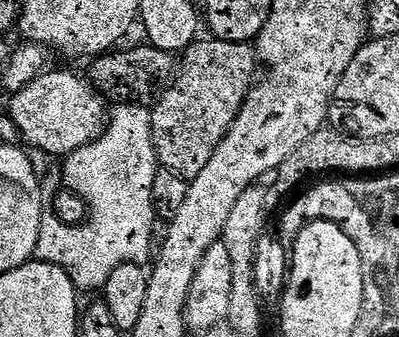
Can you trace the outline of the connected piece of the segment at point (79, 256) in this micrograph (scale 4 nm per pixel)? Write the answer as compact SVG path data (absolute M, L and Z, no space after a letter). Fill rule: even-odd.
M143 104L115 105L107 117L104 133L94 142L71 152L63 164L63 187L84 200L87 212L96 212L96 232L92 232L92 236L96 236L96 240L92 240L92 244L96 244L96 256L92 256L92 248L88 248L88 232L64 232L64 244L68 244L68 248L64 248L64 256L72 256L72 264L76 264L76 278L73 281L77 289L103 289L110 274L114 274L114 270L123 264L147 265L148 251L154 248L152 226L158 220L156 208L152 205L158 161L152 145L151 111Z

